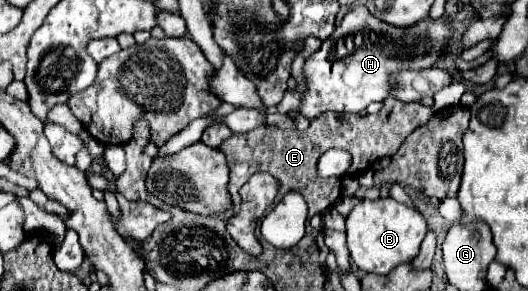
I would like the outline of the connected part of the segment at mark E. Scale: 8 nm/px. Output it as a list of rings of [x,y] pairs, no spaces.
[[[384,99],[382,109],[374,115],[352,115],[352,113],[336,113],[336,111],[326,111],[320,117],[310,121],[310,127],[306,131],[282,131],[276,127],[260,125],[244,135],[232,135],[226,139],[226,143],[220,145],[222,153],[228,159],[230,165],[230,183],[228,191],[232,195],[232,201],[238,209],[238,199],[240,199],[240,187],[250,179],[250,175],[258,171],[270,173],[278,185],[280,185],[280,199],[284,197],[286,191],[302,191],[310,217],[314,213],[326,211],[330,205],[336,203],[340,197],[342,189],[342,177],[332,177],[332,179],[322,179],[316,175],[316,161],[320,155],[332,147],[336,149],[346,149],[352,153],[352,165],[346,175],[358,177],[362,175],[368,167],[372,167],[378,159],[390,157],[398,151],[400,143],[418,127],[428,123],[428,119],[434,115],[432,107],[426,107],[422,103],[402,103],[398,99]]]

